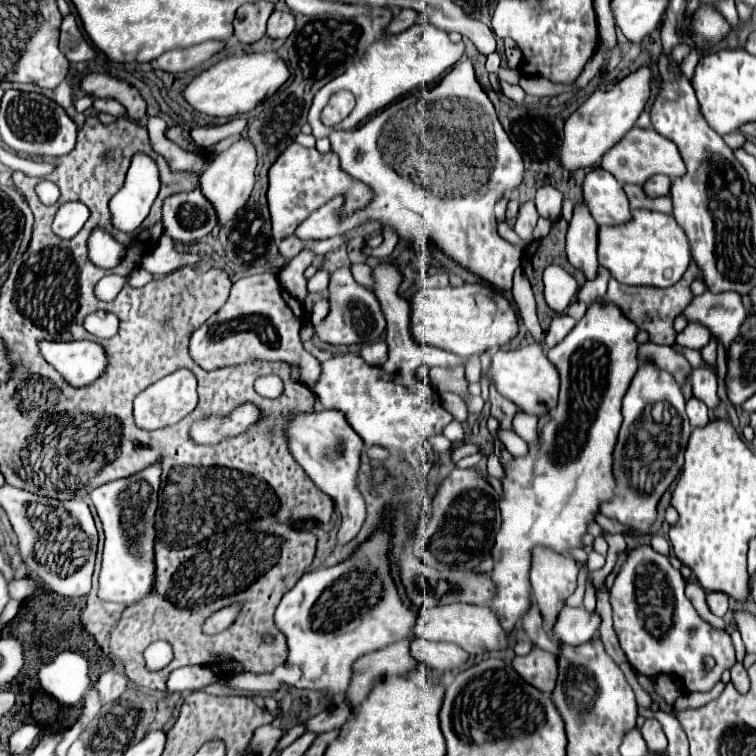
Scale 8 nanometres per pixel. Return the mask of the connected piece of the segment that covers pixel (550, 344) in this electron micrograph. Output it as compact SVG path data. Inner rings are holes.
M558 316L558 318L554 318L552 324L550 324L550 330L546 334L546 346L544 348L546 350L554 348L560 340L566 338L566 334L574 328L574 324L576 324L576 320L572 316Z

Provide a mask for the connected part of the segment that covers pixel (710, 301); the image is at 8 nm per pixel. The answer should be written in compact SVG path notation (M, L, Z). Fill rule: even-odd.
M704 292L702 296L694 296L682 312L682 316L686 316L688 322L698 322L706 326L712 332L712 336L716 336L724 344L726 352L740 334L740 326L746 320L742 296L732 292L716 296Z

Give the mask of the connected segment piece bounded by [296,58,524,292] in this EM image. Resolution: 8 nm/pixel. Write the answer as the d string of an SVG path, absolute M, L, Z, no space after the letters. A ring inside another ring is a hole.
M468 58L458 62L452 68L452 72L448 72L440 80L436 88L424 90L422 96L418 98L414 98L414 94L406 96L384 109L373 118L373 124L364 128L369 130L367 133L332 130L328 136L332 142L332 150L340 156L342 168L356 180L364 182L374 192L374 200L366 204L362 210L356 210L352 216L340 216L340 208L344 206L346 200L338 196L332 202L328 202L326 208L320 208L312 216L308 216L298 226L296 236L300 240L324 240L338 234L346 234L366 220L380 220L382 224L394 226L400 238L414 244L416 248L426 248L428 242L434 242L444 254L448 254L462 266L470 268L472 272L480 274L494 288L508 292L512 288L512 274L520 266L522 248L506 242L496 232L494 202L520 182L524 174L524 166L522 166L520 152L510 142L508 134L498 122L492 102L488 100L486 92L480 88L472 70L472 62ZM392 126L408 126L408 132L402 134L402 130L392 130ZM422 144L424 144L424 152L418 150ZM430 146L438 146L438 152L432 154Z

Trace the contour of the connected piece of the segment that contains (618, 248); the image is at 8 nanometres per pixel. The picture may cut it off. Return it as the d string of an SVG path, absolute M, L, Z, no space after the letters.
M632 210L632 220L620 226L600 226L598 232L598 262L608 268L610 274L628 286L652 286L652 288L668 288L676 284L684 272L688 270L692 260L688 236L682 226L670 214L650 212L650 210Z

